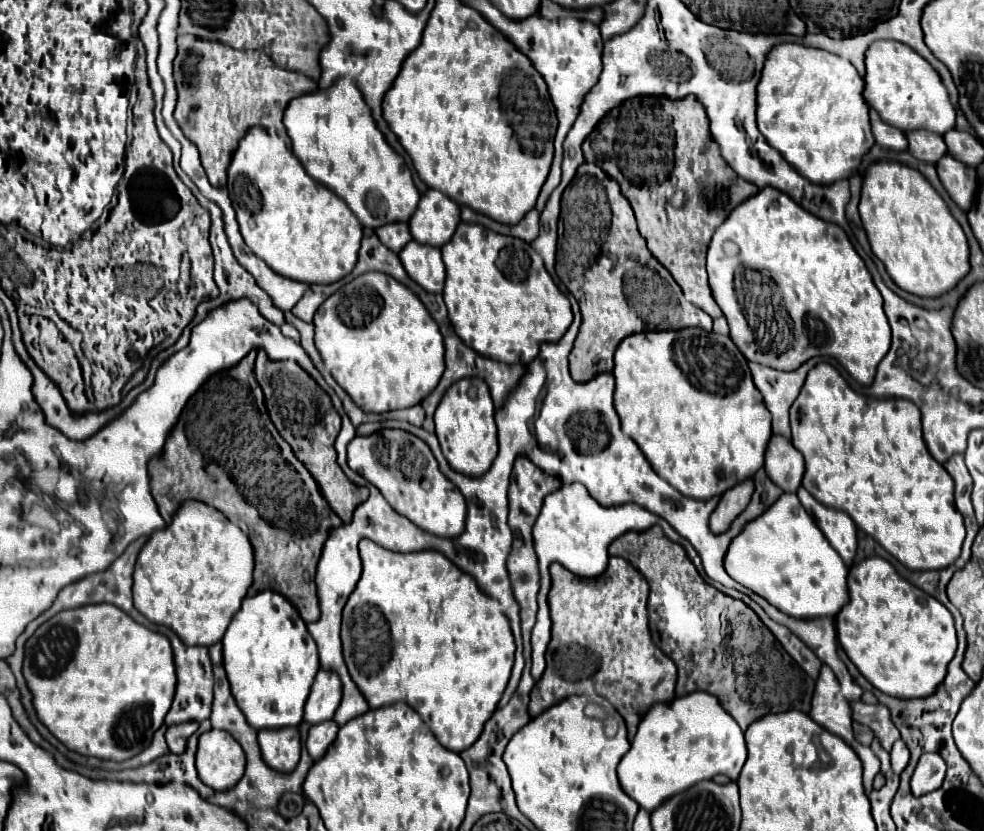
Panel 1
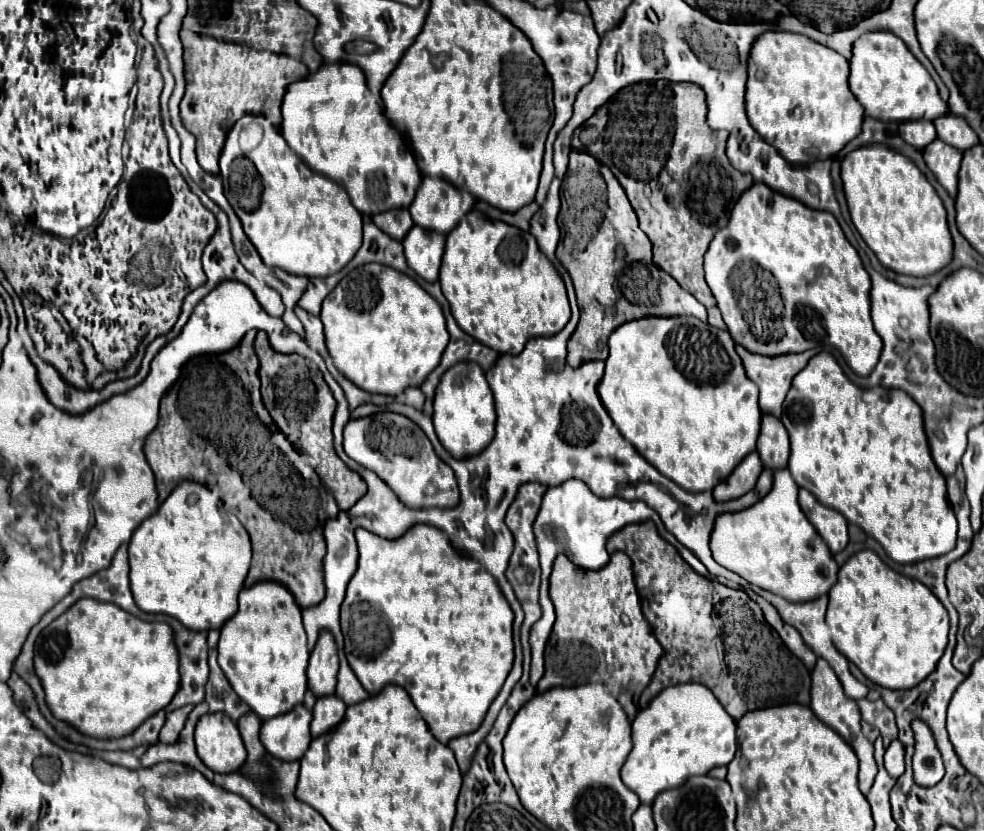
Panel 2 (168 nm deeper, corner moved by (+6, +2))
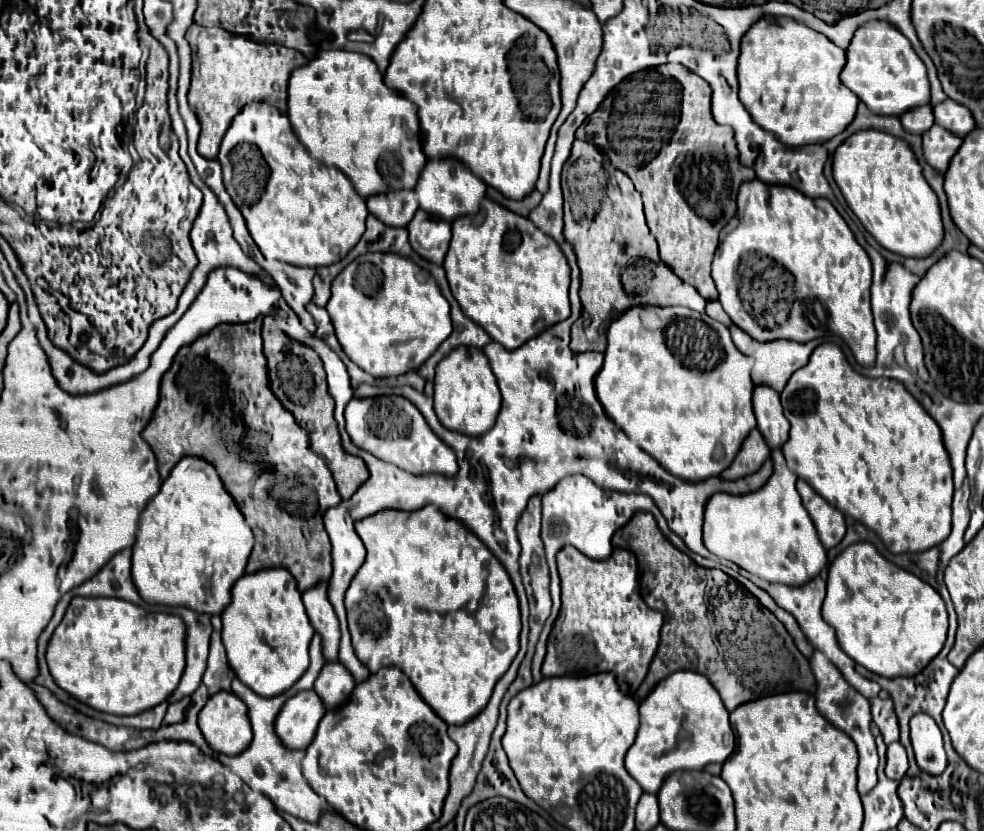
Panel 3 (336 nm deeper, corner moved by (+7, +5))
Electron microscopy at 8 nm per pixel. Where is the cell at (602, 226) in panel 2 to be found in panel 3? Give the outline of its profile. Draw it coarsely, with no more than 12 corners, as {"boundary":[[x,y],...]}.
{"boundary":[[590,142],[562,170],[574,352],[632,306],[706,300],[658,256],[632,180]]}

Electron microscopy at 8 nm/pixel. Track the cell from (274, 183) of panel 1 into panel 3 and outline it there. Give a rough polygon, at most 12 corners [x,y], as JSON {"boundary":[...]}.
{"boundary":[[250,102],[218,160],[266,260],[320,268],[366,200]]}

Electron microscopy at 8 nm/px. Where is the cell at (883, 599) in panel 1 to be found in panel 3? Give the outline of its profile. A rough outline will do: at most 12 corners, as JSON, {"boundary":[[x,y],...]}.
{"boundary":[[870,542],[828,570],[822,614],[874,674],[944,646],[940,594]]}

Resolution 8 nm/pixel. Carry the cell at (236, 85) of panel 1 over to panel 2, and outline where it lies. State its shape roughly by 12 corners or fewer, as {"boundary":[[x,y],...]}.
{"boundary":[[181,31],[181,121],[219,175],[235,121],[309,75],[287,55]]}

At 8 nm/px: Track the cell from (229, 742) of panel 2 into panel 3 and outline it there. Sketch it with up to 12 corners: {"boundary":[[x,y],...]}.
{"boundary":[[216,692],[198,724],[216,752],[252,742],[246,704]]}

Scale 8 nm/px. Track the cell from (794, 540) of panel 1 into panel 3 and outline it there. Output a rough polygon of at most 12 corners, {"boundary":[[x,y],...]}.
{"boundary":[[782,450],[760,490],[710,496],[704,546],[768,582],[826,550]]}

